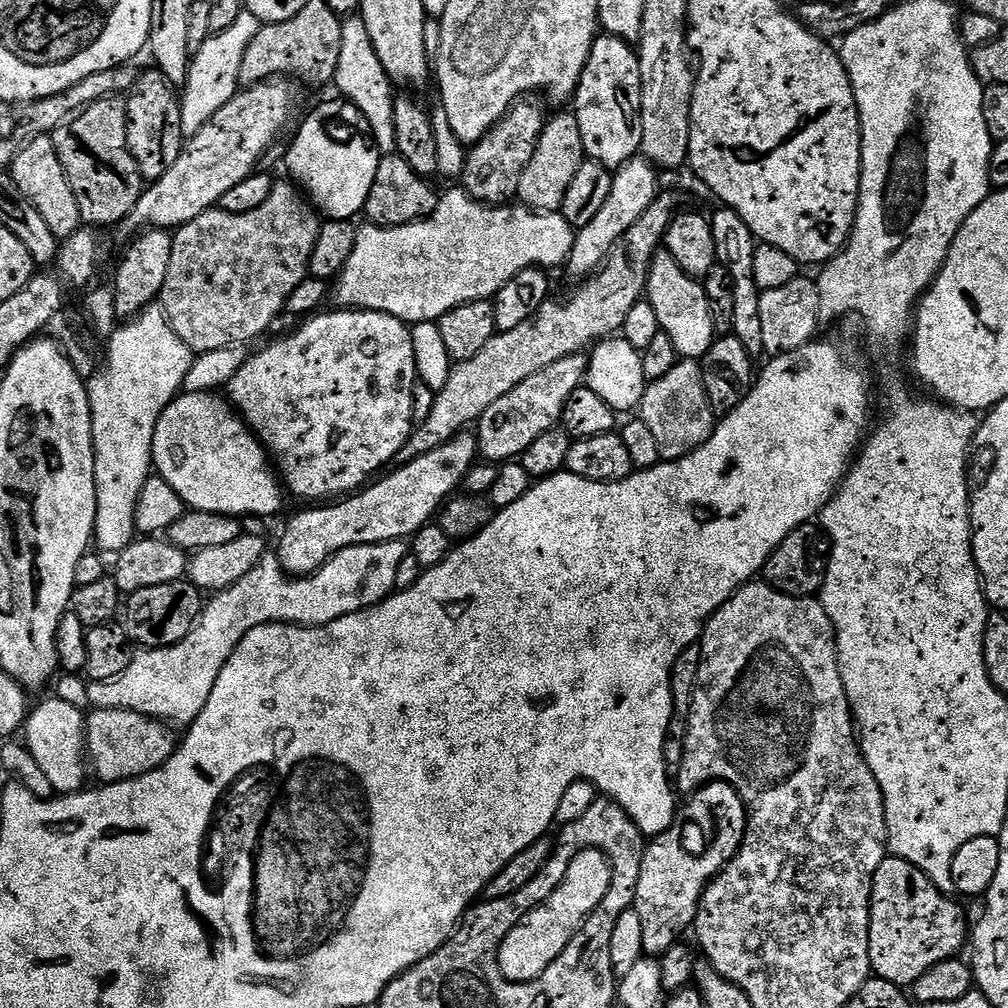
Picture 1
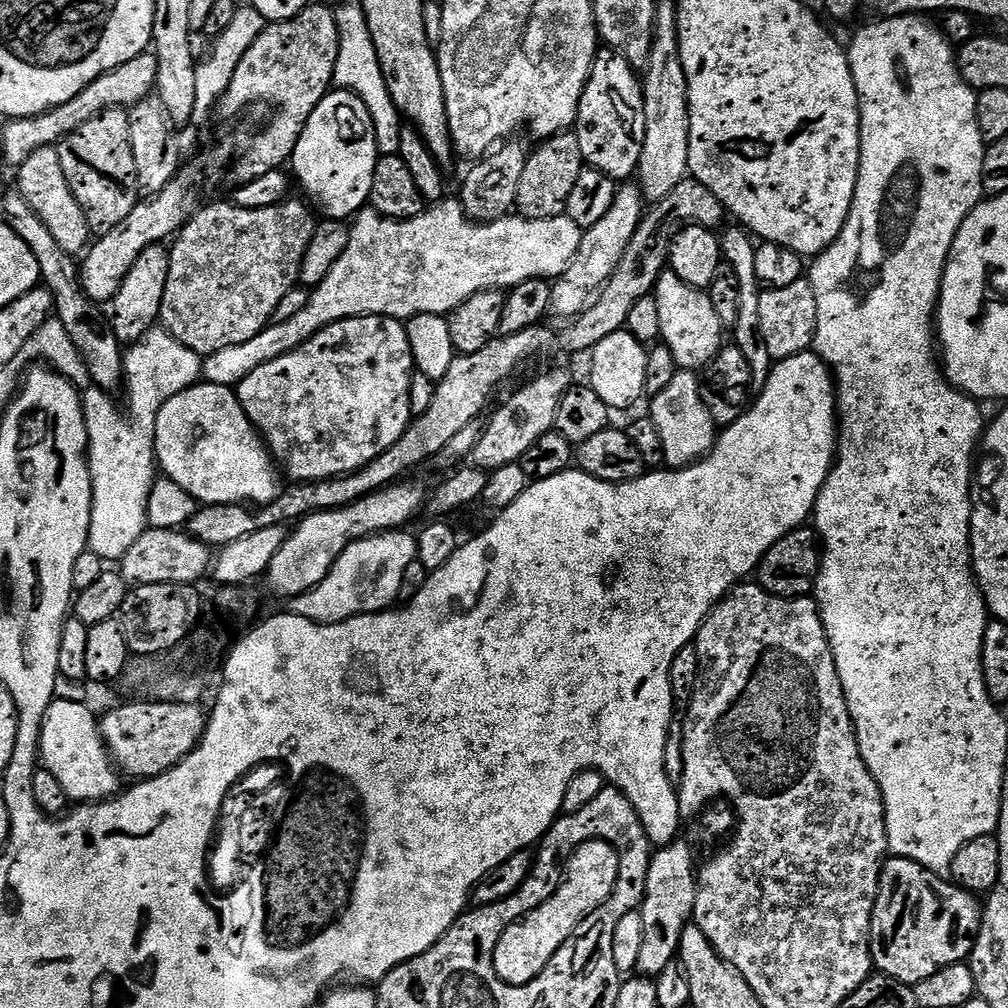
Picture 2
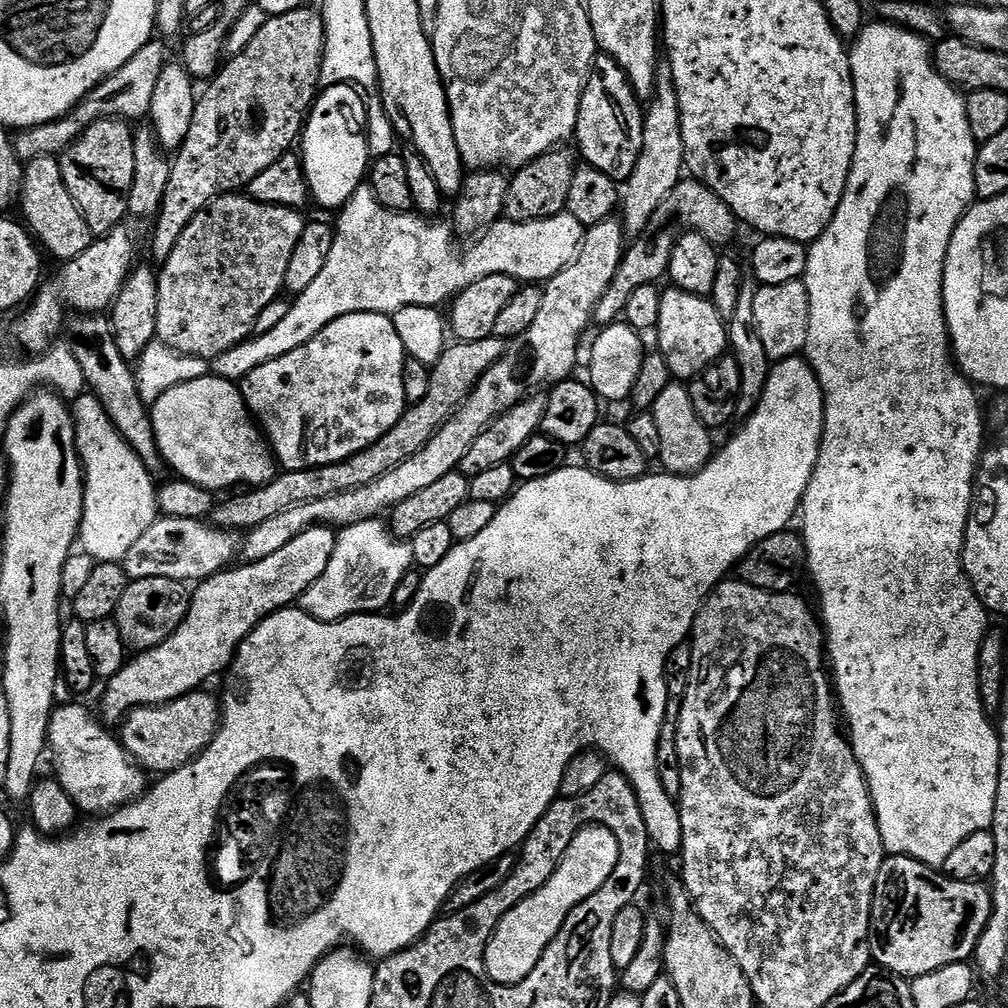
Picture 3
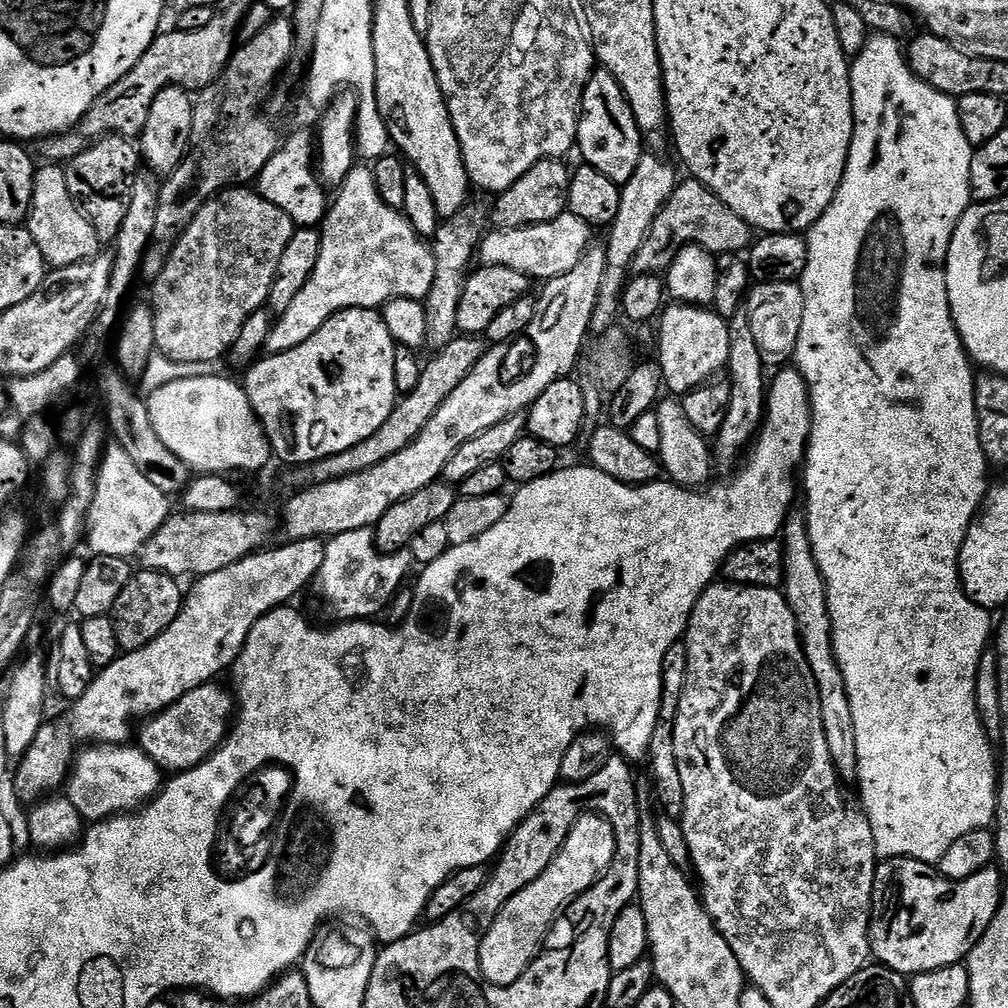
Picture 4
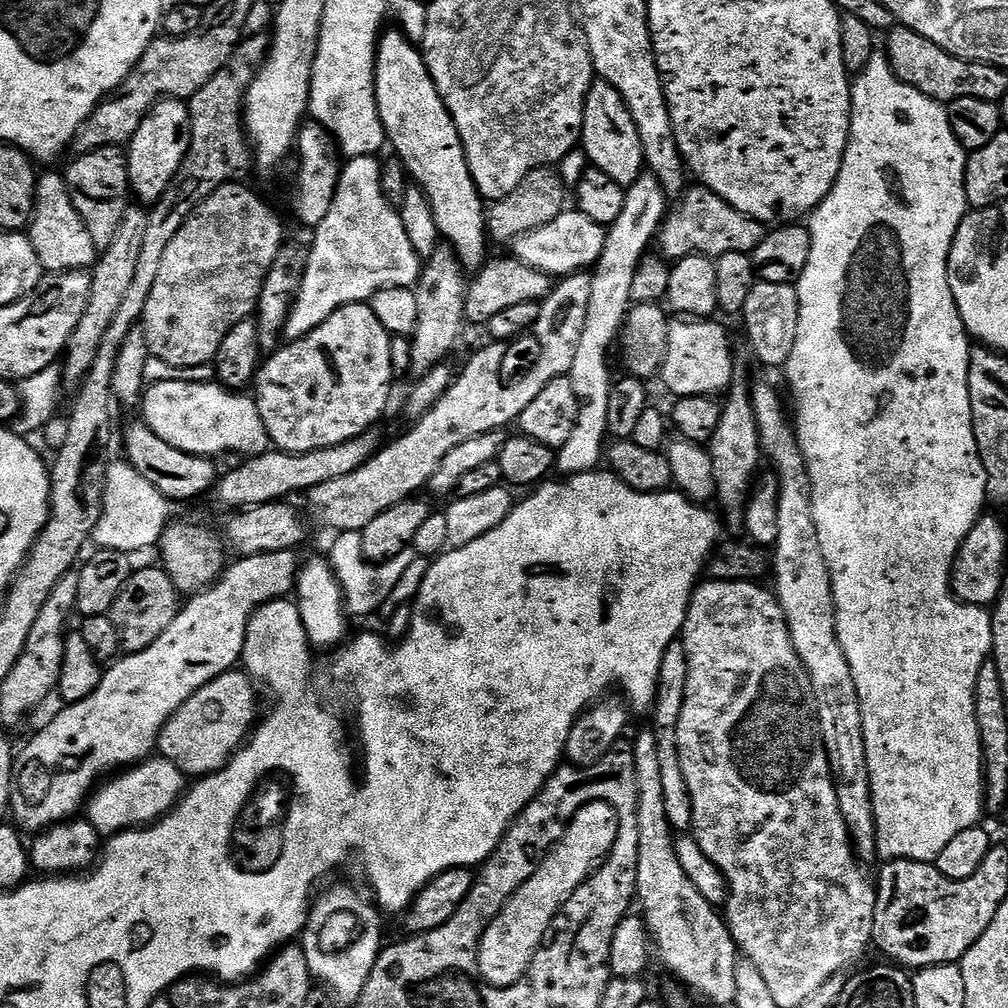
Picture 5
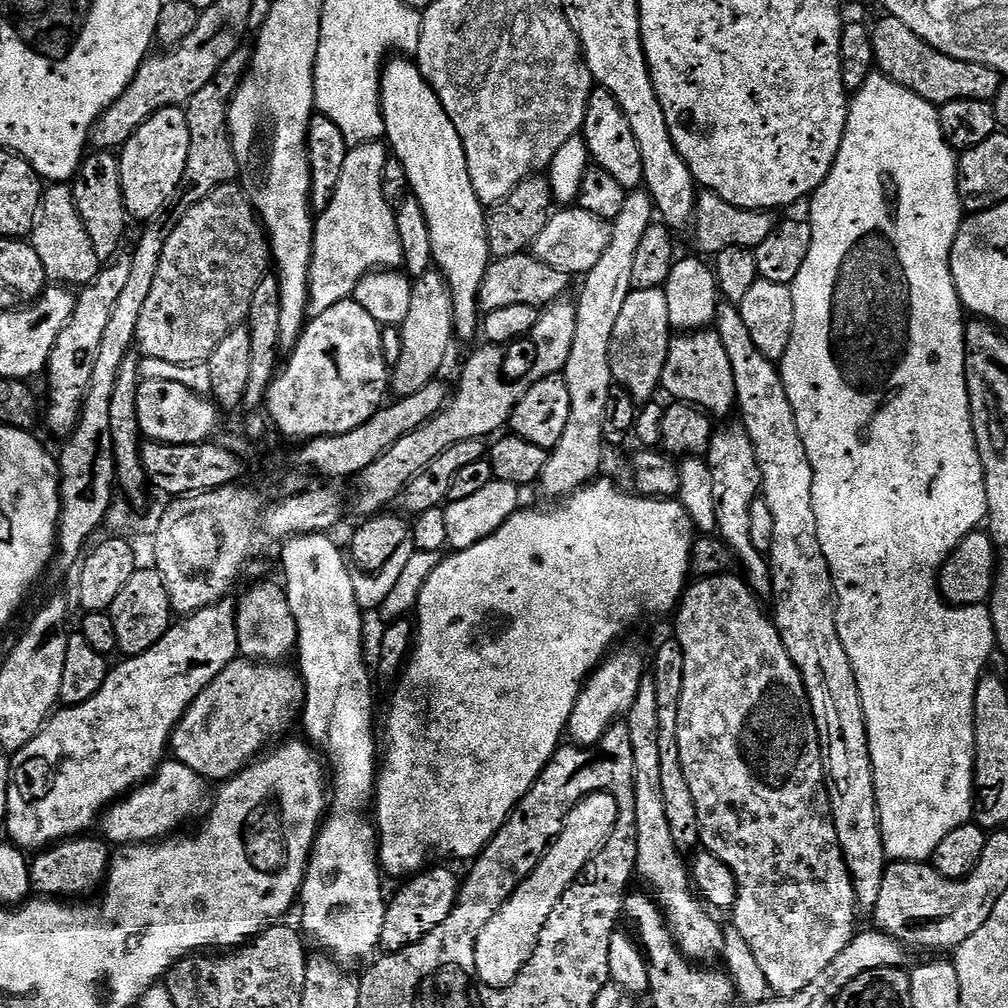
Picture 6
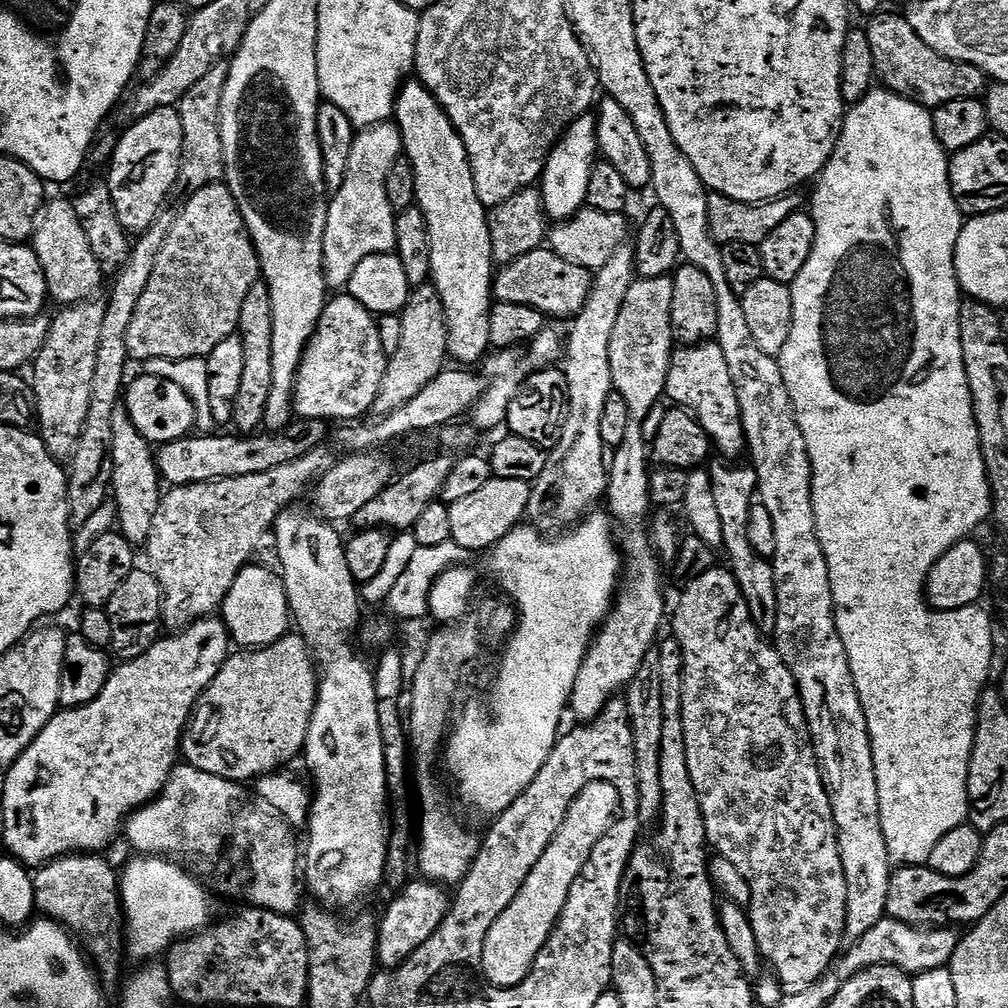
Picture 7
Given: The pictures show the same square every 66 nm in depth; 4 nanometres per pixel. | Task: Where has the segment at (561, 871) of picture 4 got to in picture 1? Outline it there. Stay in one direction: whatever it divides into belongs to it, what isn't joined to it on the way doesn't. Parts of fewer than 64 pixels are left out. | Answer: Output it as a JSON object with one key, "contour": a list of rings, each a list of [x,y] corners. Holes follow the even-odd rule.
{"contour":[[[587,848],[577,854],[574,862],[570,862],[566,878],[562,878],[558,890],[554,890],[550,898],[542,900],[537,908],[530,910],[530,914],[526,914],[514,930],[504,933],[496,959],[504,978],[513,980],[515,984],[528,984],[538,979],[558,959],[562,950],[566,950],[591,912],[600,907],[602,898],[606,898],[606,890],[610,890],[611,881],[612,867],[604,853],[596,848]]]}

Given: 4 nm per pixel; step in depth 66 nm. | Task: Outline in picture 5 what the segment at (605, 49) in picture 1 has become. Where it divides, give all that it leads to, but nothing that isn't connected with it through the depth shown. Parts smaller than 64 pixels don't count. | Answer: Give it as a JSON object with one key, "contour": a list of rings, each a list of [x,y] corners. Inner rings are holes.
{"contour":[[[593,79],[590,90],[586,94],[584,107],[584,130],[582,133],[582,151],[588,157],[591,167],[602,170],[602,174],[614,178],[625,190],[645,171],[644,151],[638,138],[638,126],[634,126],[634,118],[630,118],[630,110],[606,81]]]}

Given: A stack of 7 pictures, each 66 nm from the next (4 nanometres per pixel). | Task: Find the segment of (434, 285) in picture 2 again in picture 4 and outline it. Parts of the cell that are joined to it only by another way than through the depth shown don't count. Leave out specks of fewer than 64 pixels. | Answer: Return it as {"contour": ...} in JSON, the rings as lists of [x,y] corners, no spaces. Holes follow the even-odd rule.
{"contour":[[[354,166],[350,174],[339,185],[337,194],[331,201],[328,212],[324,215],[324,223],[319,229],[322,238],[322,254],[318,254],[318,266],[314,266],[314,274],[310,274],[310,282],[302,286],[298,298],[273,323],[272,333],[266,345],[269,353],[275,354],[294,350],[294,346],[302,346],[306,338],[310,338],[328,321],[335,312],[343,308],[375,308],[394,299],[414,299],[423,301],[430,294],[435,278],[435,254],[429,241],[420,236],[410,226],[403,211],[386,206],[376,189],[372,177],[372,169],[368,166]],[[570,211],[545,224],[525,228],[497,227],[495,231],[489,231],[481,240],[478,249],[479,259],[482,258],[484,264],[510,266],[512,270],[518,270],[523,276],[533,281],[540,280],[539,282],[556,279],[574,269],[593,243],[594,236],[593,229]]]}

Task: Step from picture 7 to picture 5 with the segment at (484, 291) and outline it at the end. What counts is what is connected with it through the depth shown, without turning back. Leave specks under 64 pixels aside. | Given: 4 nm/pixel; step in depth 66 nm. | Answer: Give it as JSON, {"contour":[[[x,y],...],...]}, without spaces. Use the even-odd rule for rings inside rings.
{"contour":[[[385,31],[376,45],[376,101],[378,114],[382,118],[382,126],[387,143],[392,144],[391,151],[399,156],[400,161],[408,168],[408,175],[415,187],[424,191],[430,202],[430,210],[434,210],[434,222],[438,224],[441,237],[456,253],[460,266],[464,270],[479,270],[486,263],[484,256],[484,240],[486,241],[486,204],[474,178],[470,174],[468,159],[462,146],[462,138],[430,78],[430,70],[424,61],[424,53],[403,31]]]}

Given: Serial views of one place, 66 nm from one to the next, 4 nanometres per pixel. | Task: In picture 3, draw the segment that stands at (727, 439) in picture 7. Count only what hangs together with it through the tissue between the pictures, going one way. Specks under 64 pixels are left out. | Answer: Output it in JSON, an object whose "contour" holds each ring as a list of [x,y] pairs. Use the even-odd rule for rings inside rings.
{"contour":[[[675,286],[665,287],[660,297],[662,310],[654,329],[654,337],[660,343],[658,351],[666,358],[666,366],[670,366],[677,381],[691,382],[729,351],[728,325],[709,297],[690,294]]]}

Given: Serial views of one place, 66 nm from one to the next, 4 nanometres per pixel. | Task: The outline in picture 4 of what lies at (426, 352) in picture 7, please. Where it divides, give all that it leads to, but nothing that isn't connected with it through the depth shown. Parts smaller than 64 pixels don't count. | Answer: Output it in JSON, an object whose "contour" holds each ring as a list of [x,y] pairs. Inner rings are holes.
{"contour":[[[471,201],[458,214],[447,217],[439,230],[432,237],[432,249],[435,254],[435,278],[430,294],[425,296],[424,305],[427,312],[427,345],[434,350],[444,348],[454,340],[457,332],[458,304],[461,302],[464,281],[471,265],[470,258],[475,257],[479,244],[487,233],[487,220],[490,212],[484,205]]]}

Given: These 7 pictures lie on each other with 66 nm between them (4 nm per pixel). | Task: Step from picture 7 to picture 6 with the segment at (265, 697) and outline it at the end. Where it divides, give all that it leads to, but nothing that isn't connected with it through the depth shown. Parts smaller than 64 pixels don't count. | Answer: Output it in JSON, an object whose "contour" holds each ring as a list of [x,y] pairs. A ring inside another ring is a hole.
{"contour":[[[237,658],[215,676],[194,698],[194,702],[184,711],[184,716],[172,731],[170,752],[190,770],[194,770],[205,781],[223,782],[231,780],[237,772],[249,767],[252,759],[263,753],[273,743],[275,736],[284,732],[284,727],[292,720],[292,711],[297,711],[302,700],[302,680],[297,669],[283,668],[280,662],[257,662],[251,658]]]}

